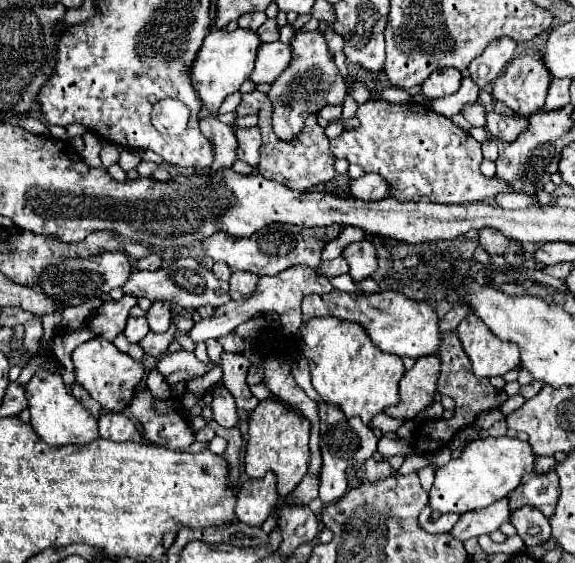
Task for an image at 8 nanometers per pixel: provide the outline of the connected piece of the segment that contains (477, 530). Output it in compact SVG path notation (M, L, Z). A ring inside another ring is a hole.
M503 498L503 500L493 502L487 508L479 508L479 510L461 514L459 522L453 526L453 530L449 534L455 540L465 542L473 536L495 532L507 520L509 520L509 508L507 508L507 498Z

